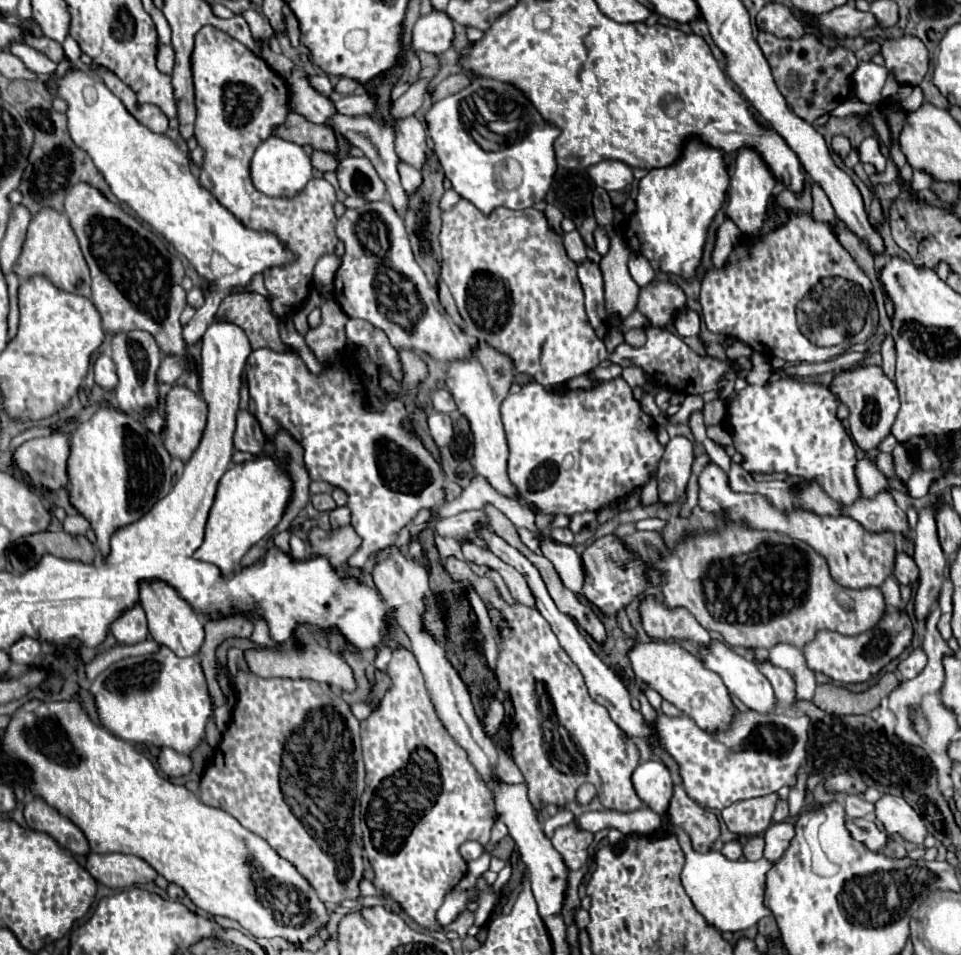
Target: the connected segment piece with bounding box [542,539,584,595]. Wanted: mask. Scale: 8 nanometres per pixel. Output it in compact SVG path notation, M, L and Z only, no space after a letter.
M552 539L542 541L542 553L554 565L562 585L578 595L578 591L582 589L582 583L584 583L584 569L582 569L580 555L572 547L558 545Z

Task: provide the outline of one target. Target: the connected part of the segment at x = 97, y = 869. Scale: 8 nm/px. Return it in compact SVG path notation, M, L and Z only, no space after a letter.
M90 853L86 859L86 871L102 885L112 889L124 889L130 885L150 883L158 873L140 857L122 853Z

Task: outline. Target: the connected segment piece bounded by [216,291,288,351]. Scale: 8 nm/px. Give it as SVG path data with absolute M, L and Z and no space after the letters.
M244 291L224 297L216 317L238 325L246 333L252 349L288 349L278 337L278 317L274 317L268 299L258 293Z

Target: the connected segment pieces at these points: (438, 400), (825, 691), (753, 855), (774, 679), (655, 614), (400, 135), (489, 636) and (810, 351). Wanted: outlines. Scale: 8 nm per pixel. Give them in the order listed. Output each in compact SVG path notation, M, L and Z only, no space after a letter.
M438 389L432 397L432 403L434 403L434 409L442 411L442 413L450 413L450 411L456 409L456 403L454 403L452 395L446 389Z
M886 671L876 685L862 693L854 693L846 687L836 687L832 683L820 683L816 687L814 705L834 715L864 715L876 709L882 697L888 697L890 691L898 687L898 683L898 677L890 671Z
M762 835L750 837L744 843L744 857L750 861L758 861L758 859L762 859L762 855L764 855L764 837Z
M762 661L762 663L758 663L758 667L760 667L762 675L772 683L776 707L782 709L782 707L794 705L794 679L790 677L790 673L770 665L770 661Z
M644 595L640 605L640 619L646 635L654 641L710 641L710 633L684 607L662 605L654 595Z
M414 115L394 119L394 149L396 149L396 155L408 165L414 165L416 169L424 165L426 129Z
M468 589L470 595L470 605L476 613L476 619L478 619L478 625L480 625L480 633L482 633L482 643L484 643L484 655L486 655L486 661L488 661L488 667L494 669L494 661L498 657L498 651L496 651L496 639L494 639L494 631L492 631L492 621L490 621L490 615L484 607L484 603L480 601L480 597L474 593L474 589Z
M788 209L788 221L768 231L756 241L734 247L722 269L706 271L700 289L701 315L708 331L738 339L756 353L764 351L790 363L818 363L842 355L852 343L866 343L878 327L878 309L872 303L860 333L834 347L818 347L810 343L798 329L796 303L824 277L850 279L866 291L872 301L872 285L852 255L838 243L828 223L812 219L808 213Z

